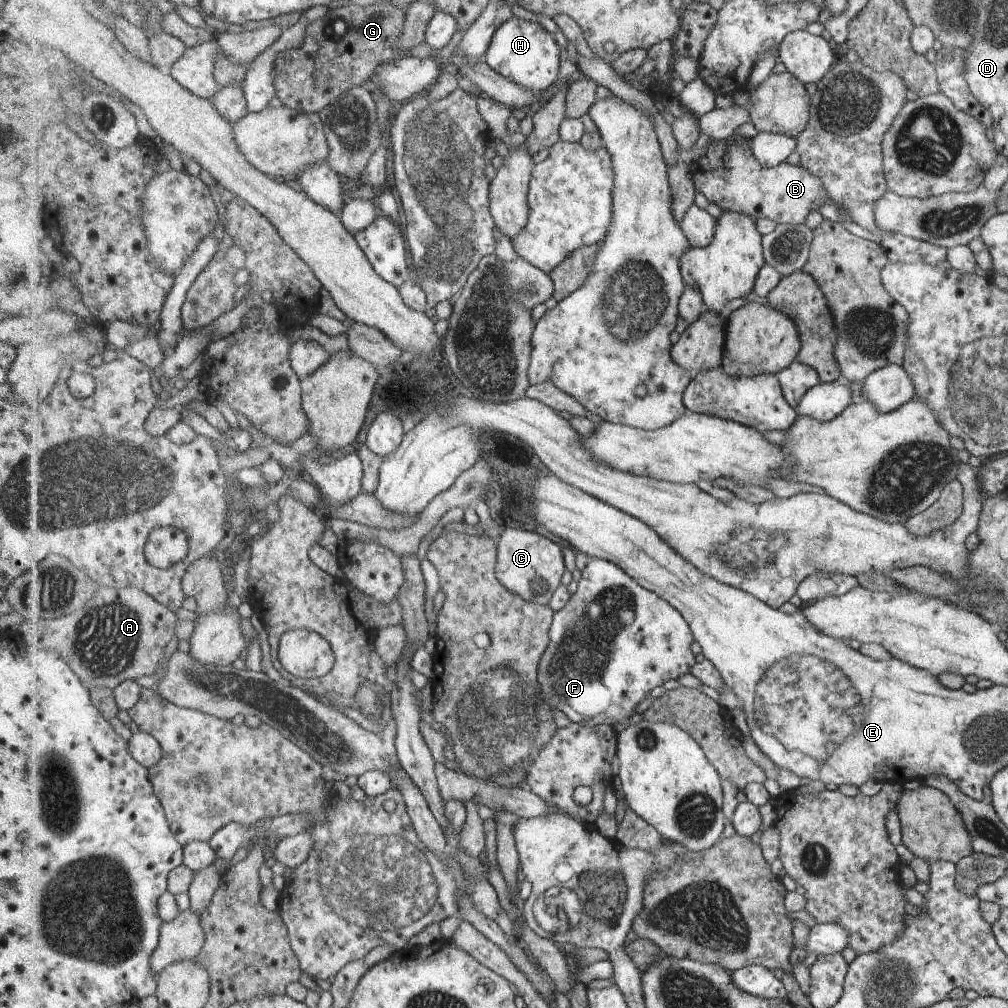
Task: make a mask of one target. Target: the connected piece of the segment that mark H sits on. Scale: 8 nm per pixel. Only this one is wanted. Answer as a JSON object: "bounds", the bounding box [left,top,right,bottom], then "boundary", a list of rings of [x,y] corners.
{"bounds":[483,17,561,93],"boundary":[[[513,17],[502,24],[493,35],[483,59],[493,70],[534,93],[543,93],[549,86],[559,85],[559,56],[561,47],[540,22]]]}

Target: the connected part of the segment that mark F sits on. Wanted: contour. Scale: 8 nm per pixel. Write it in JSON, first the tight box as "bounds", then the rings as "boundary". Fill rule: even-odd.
{"bounds":[538,557,698,725],"boundary":[[[590,557],[585,568],[582,570],[577,590],[572,594],[569,604],[554,613],[554,619],[550,628],[550,643],[541,659],[538,679],[540,680],[542,692],[544,692],[544,696],[547,698],[550,706],[562,711],[572,722],[587,722],[594,725],[623,724],[625,720],[629,720],[635,714],[637,706],[645,698],[649,697],[649,694],[657,686],[665,684],[669,680],[676,680],[676,678],[683,676],[683,674],[691,674],[698,664],[697,660],[695,660],[695,654],[693,654],[693,648],[691,648],[695,641],[696,638],[688,620],[685,620],[681,612],[668,600],[665,600],[665,597],[659,596],[656,592],[637,584],[637,581],[633,580],[633,577],[629,576],[620,566],[602,558]]]}

